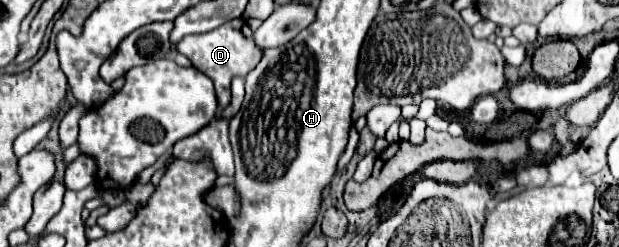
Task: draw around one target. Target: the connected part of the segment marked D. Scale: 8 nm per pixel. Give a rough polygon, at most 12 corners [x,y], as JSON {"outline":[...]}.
{"outline":[[242,18],[184,36],[178,52],[214,82],[220,108],[230,82],[262,58]]}

